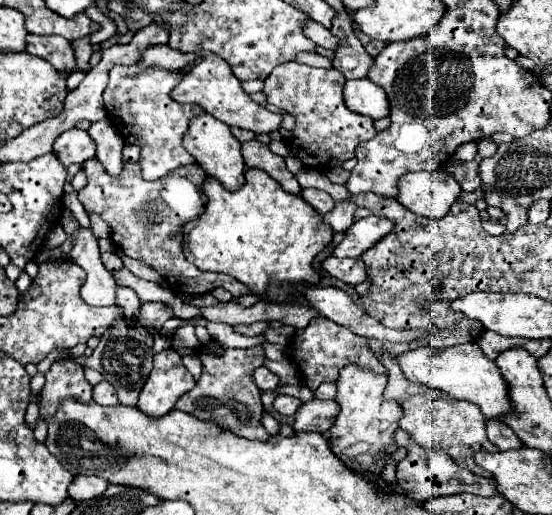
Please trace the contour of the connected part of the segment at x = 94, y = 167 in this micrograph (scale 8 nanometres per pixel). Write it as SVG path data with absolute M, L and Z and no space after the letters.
M94 157L84 163L84 171L88 175L88 185L78 193L80 203L86 211L98 213L112 229L110 239L132 259L140 259L156 269L172 291L182 295L204 295L216 287L228 289L234 297L250 295L252 291L238 283L236 279L224 273L204 273L198 271L190 261L186 261L182 251L184 225L188 221L198 219L204 209L204 193L202 183L206 173L200 165L186 165L170 171L166 177L158 181L144 181L140 177L138 163L124 163L122 173L112 177L104 171L102 163Z

